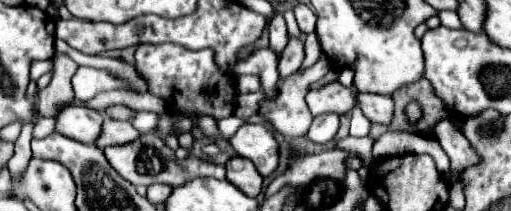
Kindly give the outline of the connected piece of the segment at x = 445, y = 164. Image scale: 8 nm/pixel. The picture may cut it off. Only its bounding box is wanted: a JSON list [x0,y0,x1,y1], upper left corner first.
[372,132,452,180]

